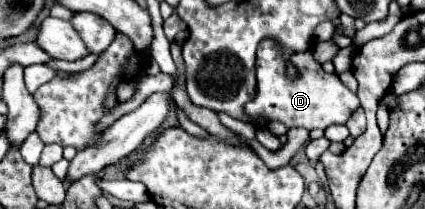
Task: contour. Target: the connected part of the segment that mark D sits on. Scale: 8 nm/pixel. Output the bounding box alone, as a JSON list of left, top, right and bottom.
[246,42,360,130]

